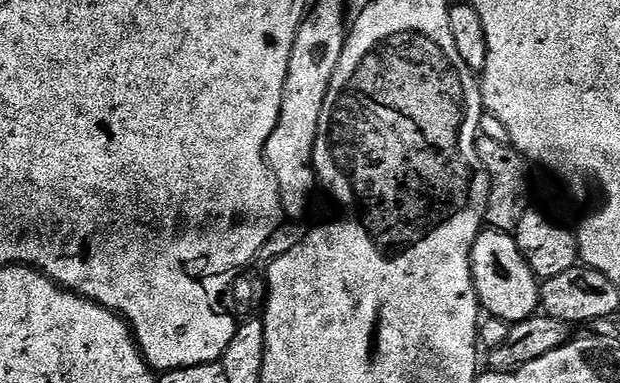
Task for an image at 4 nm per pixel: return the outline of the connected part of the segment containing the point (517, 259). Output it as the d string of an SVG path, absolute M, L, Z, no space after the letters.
M484 229L471 250L472 274L475 290L479 294L480 307L490 317L514 324L532 317L541 306L541 282L535 277L523 249L510 233Z

